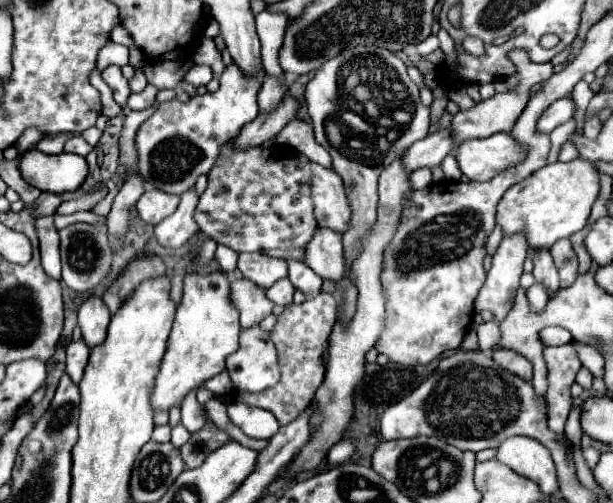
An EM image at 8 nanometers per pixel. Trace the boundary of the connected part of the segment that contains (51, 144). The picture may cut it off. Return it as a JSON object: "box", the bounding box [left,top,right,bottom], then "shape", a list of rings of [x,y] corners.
{"box":[36,132,72,154],"shape":[[[62,132],[62,134],[50,136],[50,138],[42,138],[42,140],[36,144],[36,148],[38,148],[40,152],[46,152],[46,154],[58,154],[58,152],[62,152],[62,146],[64,146],[64,142],[66,142],[70,136],[72,136],[70,132]]]}

